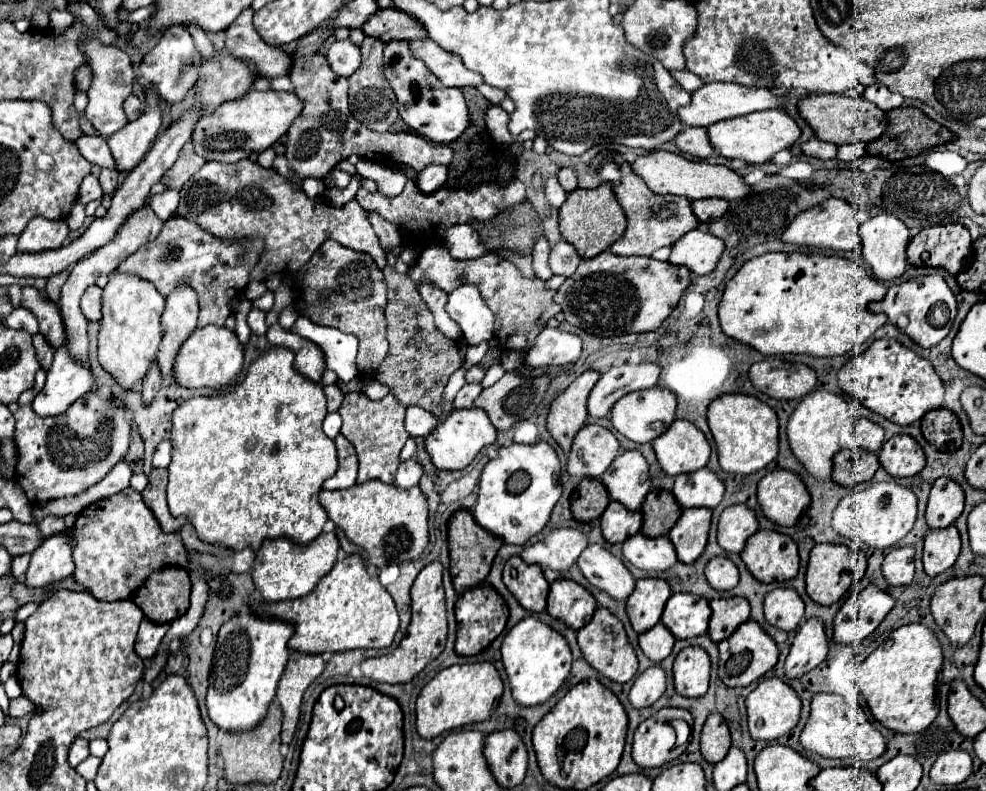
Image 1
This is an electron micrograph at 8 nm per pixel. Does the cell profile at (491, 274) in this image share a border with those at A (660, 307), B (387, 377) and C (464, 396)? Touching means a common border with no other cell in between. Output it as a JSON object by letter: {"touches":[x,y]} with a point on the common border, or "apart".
{"A":{"touches":[556,301]},"B":{"touches":[410,279]},"C":"apart"}

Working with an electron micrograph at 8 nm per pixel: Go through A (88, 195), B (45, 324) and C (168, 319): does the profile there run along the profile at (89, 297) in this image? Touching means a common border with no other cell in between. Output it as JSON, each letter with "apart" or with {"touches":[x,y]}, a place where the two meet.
{"A":"apart","B":"apart","C":"apart"}

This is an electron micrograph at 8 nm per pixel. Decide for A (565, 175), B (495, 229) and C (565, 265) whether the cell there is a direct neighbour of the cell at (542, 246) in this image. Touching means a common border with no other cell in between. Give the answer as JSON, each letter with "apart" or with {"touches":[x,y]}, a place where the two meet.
{"A":"apart","B":{"touches":[536,242]},"C":{"touches":[548,262]}}

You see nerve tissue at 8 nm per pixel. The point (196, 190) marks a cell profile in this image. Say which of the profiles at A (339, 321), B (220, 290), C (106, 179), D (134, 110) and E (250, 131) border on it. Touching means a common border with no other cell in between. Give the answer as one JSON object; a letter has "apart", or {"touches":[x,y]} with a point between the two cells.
{"A":{"touches":[342,246]},"B":{"touches":[226,240]},"C":"apart","D":"apart","E":{"touches":[227,162]}}

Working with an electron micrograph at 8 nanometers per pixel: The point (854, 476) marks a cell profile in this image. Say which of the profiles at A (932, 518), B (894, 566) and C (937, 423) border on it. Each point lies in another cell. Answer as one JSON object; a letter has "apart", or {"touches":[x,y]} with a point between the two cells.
{"A":"apart","B":"apart","C":"apart"}

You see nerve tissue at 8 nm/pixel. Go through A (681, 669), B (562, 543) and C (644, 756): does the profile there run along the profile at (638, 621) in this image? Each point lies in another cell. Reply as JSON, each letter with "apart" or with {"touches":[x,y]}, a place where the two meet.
{"A":"apart","B":"apart","C":"apart"}

